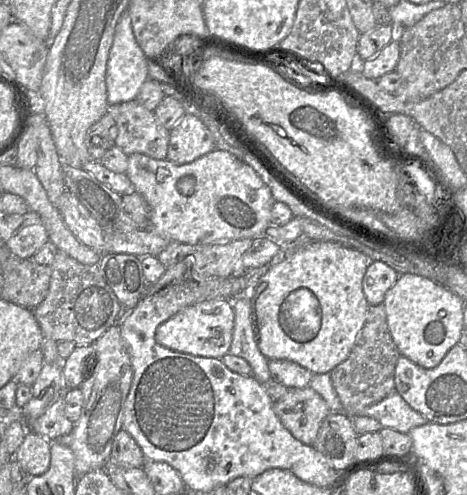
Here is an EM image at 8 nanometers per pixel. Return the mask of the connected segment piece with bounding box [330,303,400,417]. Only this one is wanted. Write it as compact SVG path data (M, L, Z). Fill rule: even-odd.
M383 303L369 305L364 325L348 357L330 372L332 385L348 416L358 416L364 408L382 401L395 391L394 373L399 357L400 352L387 325Z

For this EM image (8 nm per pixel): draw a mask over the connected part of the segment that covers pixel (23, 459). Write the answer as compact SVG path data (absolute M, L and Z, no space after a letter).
M27 430L23 442L14 454L14 459L26 477L45 473L51 460L50 442L38 433Z

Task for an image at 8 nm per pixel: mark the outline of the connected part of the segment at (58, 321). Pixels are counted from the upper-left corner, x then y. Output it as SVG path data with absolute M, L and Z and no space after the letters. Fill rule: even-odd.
M58 250L51 264L51 280L45 299L33 310L44 337L56 342L73 341L76 345L93 344L111 326L119 321L122 304L105 283L98 264L85 265Z

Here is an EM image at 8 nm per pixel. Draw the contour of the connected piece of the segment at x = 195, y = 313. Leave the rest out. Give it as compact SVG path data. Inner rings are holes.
M212 299L187 306L158 326L156 342L166 348L195 356L219 358L226 353L232 342L234 309L230 299Z

